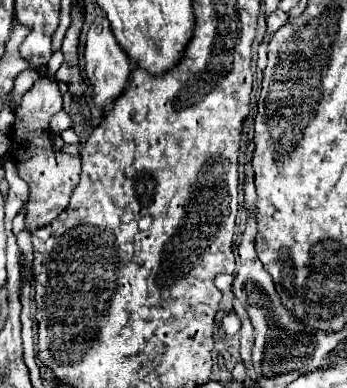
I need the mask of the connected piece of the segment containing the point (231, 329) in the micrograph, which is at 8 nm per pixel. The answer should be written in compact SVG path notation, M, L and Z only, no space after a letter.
M227 314L227 316L223 316L223 320L221 320L221 326L223 326L223 330L225 330L227 338L233 338L233 336L239 332L239 328L241 328L241 322L239 322L239 318L237 318L235 314Z

